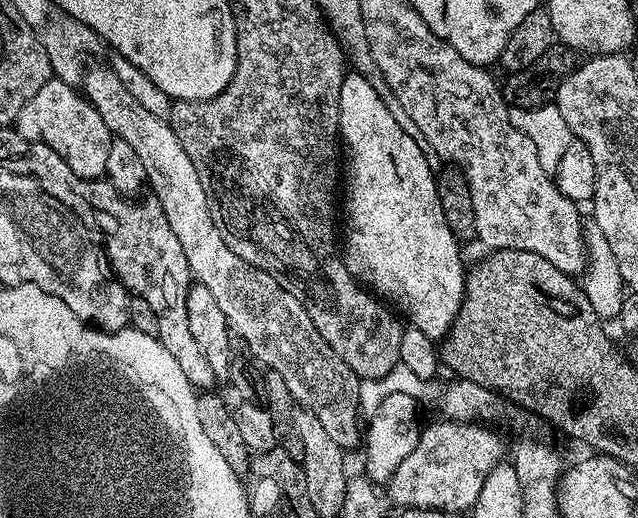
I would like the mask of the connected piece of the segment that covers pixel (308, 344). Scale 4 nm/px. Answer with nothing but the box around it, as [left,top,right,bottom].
[82,65,362,449]

